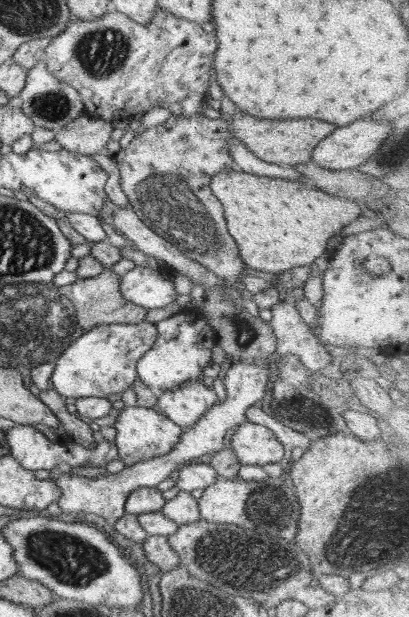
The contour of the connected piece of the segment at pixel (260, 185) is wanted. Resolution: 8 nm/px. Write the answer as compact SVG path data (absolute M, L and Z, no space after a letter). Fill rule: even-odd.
M238 169L217 173L211 181L213 196L223 205L229 234L238 244L240 258L252 269L273 272L276 275L291 268L311 266L315 259L326 256L328 240L344 231L351 220L361 214L357 202L325 193L310 183L293 179L252 175Z

